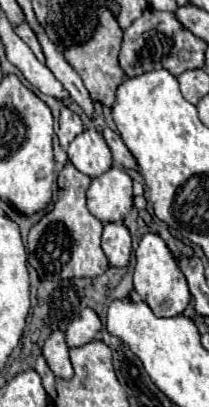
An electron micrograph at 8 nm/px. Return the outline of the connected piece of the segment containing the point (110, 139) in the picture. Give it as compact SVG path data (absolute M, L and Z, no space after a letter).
M104 127L104 129L102 129L102 137L104 137L106 145L110 147L112 159L114 159L116 163L120 163L120 165L124 165L124 167L130 167L130 169L138 169L138 165L136 165L132 153L126 149L126 145L122 143L122 139L120 139L112 129Z

